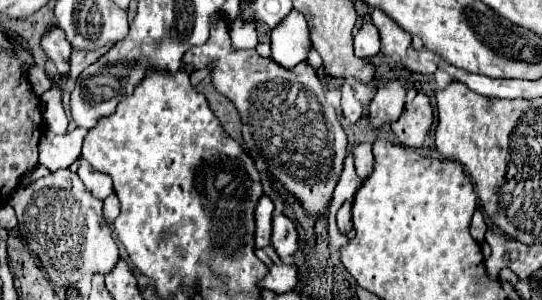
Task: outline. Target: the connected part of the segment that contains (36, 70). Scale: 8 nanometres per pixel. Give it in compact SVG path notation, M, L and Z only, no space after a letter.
M34 61L34 65L31 67L28 74L32 89L39 96L51 87L51 82L44 73L45 64L46 63L44 63L44 67L38 67L36 61Z

